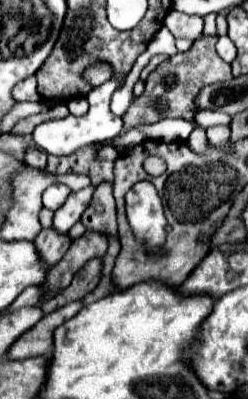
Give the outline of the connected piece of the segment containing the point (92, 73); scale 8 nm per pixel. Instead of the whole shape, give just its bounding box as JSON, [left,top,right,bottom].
[85,63,111,87]

